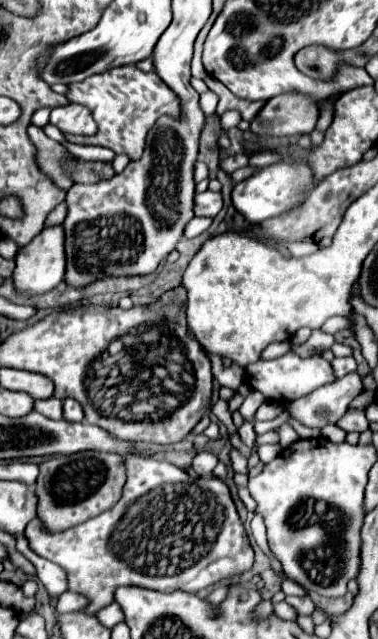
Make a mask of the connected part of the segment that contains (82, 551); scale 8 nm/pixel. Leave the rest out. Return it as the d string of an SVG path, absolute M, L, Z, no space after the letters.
M129 456L123 464L127 470L127 482L123 486L119 502L113 508L63 532L45 532L37 518L31 520L25 530L29 548L37 556L47 558L49 562L65 568L65 574L69 576L67 590L87 598L89 604L81 612L95 614L103 606L111 604L113 592L121 584L151 588L159 592L199 592L215 582L251 570L255 552L247 540L231 492L221 478L193 478L169 462L139 456Z

